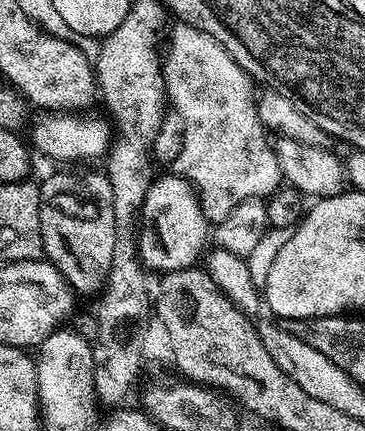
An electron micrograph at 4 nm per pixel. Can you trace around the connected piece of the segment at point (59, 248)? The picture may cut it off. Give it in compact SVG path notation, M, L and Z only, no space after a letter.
M63 168L60 174L51 174L41 182L39 192L39 219L41 220L41 240L46 261L52 262L61 272L63 279L73 290L87 294L104 289L107 274L111 271L113 248L117 240L115 213L113 212L113 188L106 173L83 168Z

